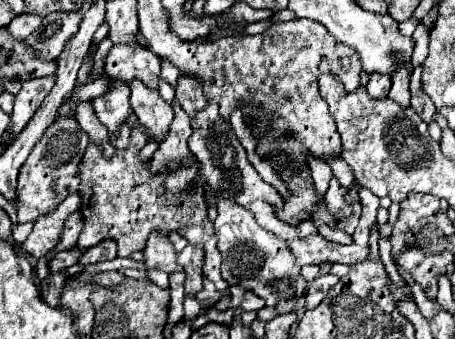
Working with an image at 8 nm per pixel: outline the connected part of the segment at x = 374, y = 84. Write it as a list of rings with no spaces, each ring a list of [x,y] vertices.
[[[371,73],[369,75],[369,83],[367,83],[367,93],[375,99],[383,99],[387,97],[391,87],[391,77],[387,75],[379,75],[379,73]]]

